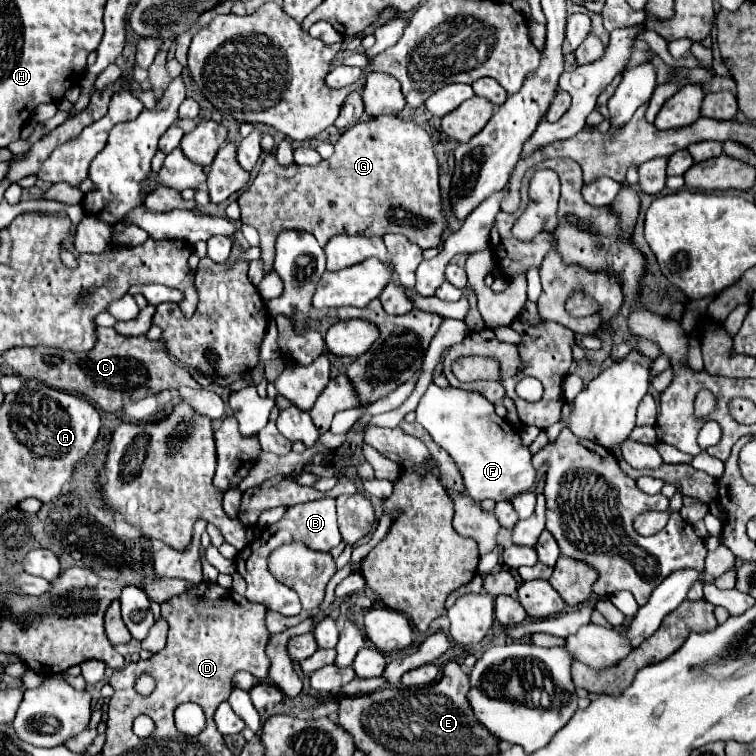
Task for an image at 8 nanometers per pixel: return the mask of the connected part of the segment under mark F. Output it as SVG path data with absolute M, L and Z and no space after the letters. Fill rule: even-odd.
M430 383L416 407L416 421L454 459L464 477L466 493L474 501L508 501L532 487L536 471L528 447L522 447L518 431L500 419L494 413L494 405L478 393L454 387L442 389Z

